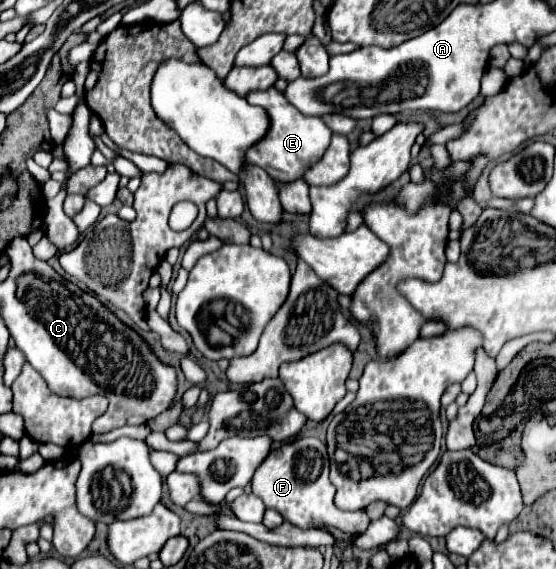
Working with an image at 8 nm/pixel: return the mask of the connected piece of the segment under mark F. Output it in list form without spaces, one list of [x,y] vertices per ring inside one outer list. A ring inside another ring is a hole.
[[[302,437],[296,439],[292,443],[284,443],[282,447],[274,449],[264,461],[262,465],[256,469],[254,477],[252,477],[252,493],[258,495],[264,505],[268,509],[276,509],[288,523],[292,523],[298,529],[318,529],[318,527],[338,527],[344,533],[364,533],[370,519],[368,515],[362,511],[362,519],[358,517],[358,513],[350,513],[350,511],[340,511],[334,507],[334,485],[328,479],[328,453],[326,453],[326,445],[320,439],[310,439],[310,437]]]

